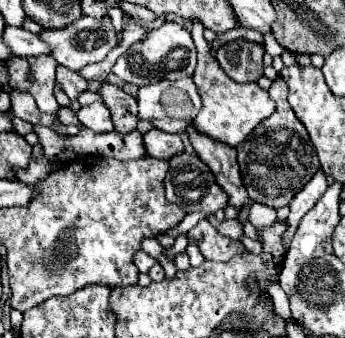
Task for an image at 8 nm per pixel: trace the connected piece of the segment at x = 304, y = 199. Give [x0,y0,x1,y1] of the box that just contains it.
[285,171,327,243]

